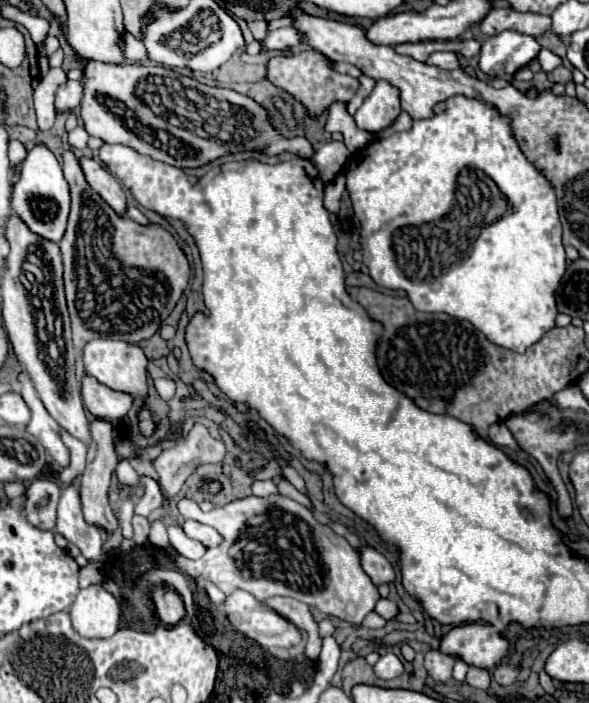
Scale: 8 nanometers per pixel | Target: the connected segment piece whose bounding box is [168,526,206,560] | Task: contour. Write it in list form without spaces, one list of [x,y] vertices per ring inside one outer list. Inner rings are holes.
[[[170,526],[170,528],[168,528],[168,536],[170,536],[170,544],[176,548],[176,552],[182,554],[182,556],[186,556],[186,558],[190,558],[190,560],[198,560],[198,558],[202,558],[204,552],[206,552],[206,548],[204,548],[200,542],[188,538],[188,536],[182,532],[180,526]]]

